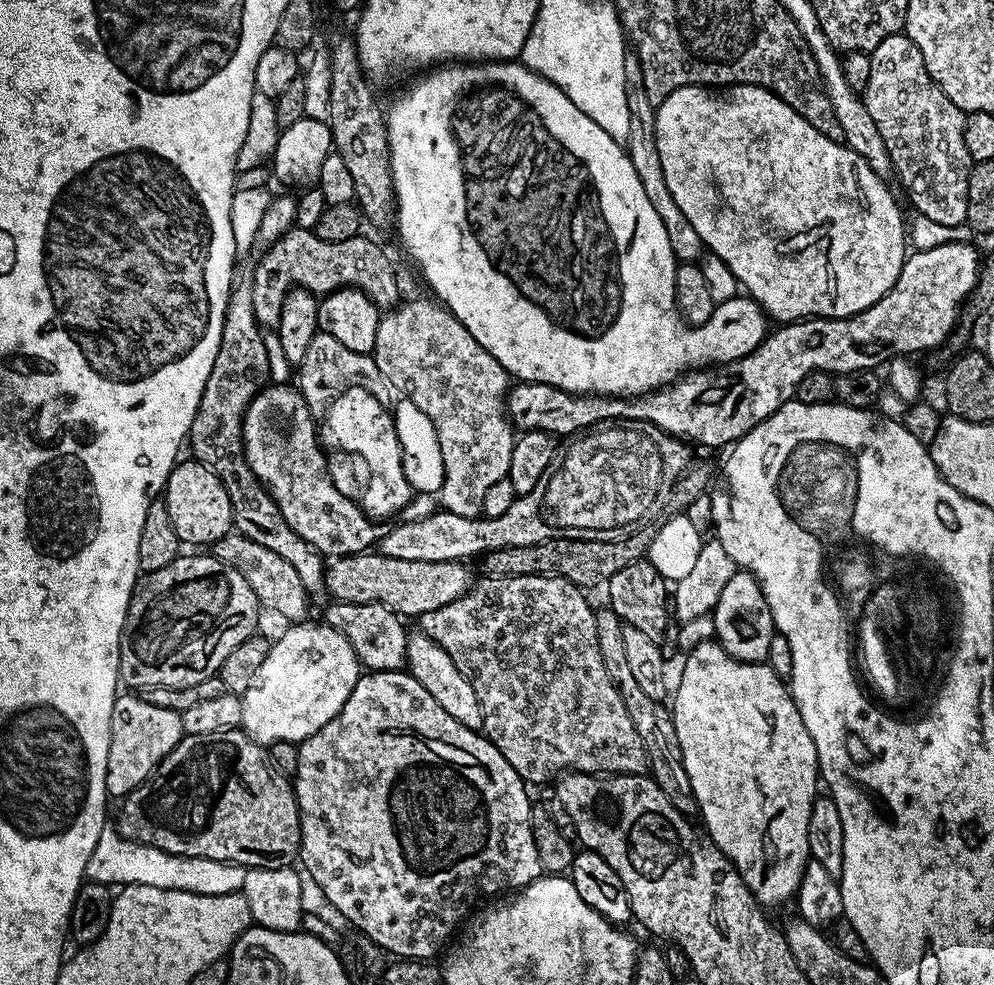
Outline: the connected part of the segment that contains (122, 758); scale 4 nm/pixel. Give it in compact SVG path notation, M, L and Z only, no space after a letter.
M136 694L117 695L110 718L110 750L106 762L106 790L109 797L123 798L133 792L142 781L149 779L170 750L178 746L186 733L182 715L164 704L139 700Z

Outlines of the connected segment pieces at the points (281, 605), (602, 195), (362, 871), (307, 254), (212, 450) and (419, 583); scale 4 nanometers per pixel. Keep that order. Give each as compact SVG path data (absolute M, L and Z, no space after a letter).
M235 530L211 545L210 552L226 566L238 570L238 574L242 574L246 582L250 582L250 590L254 590L254 594L260 599L261 609L268 611L269 608L274 615L288 620L284 622L300 622L307 617L304 615L308 612L310 594L306 586L302 586L298 570L294 570L294 566L290 566L290 562L286 562L282 554L274 554L274 550L266 550L266 546L258 546L258 542L241 536Z
M449 62L443 66L436 66L431 69L421 80L416 80L409 86L408 92L404 92L389 108L386 108L386 123L388 126L388 154L390 156L390 170L392 171L392 185L396 195L396 214L394 217L394 229L400 235L400 240L404 243L404 248L408 251L408 256L420 267L420 272L424 275L426 283L432 287L431 295L439 303L443 304L449 312L452 312L470 330L470 334L483 346L487 352L494 354L498 362L508 371L509 377L520 382L531 382L533 384L552 384L556 388L561 388L567 392L579 392L581 394L595 394L597 396L623 396L631 398L641 396L645 392L652 392L655 388L662 388L666 384L684 375L689 370L699 370L708 365L727 364L730 360L740 360L746 354L750 354L763 342L764 337L770 331L770 320L763 308L747 294L737 294L726 302L716 306L706 322L695 326L684 323L684 317L676 309L676 295L674 294L674 274L676 273L677 258L672 253L670 238L666 234L666 226L662 226L662 218L658 218L658 210L650 203L650 198L646 198L646 190L642 190L642 182L638 179L638 173L630 162L625 145L620 144L594 118L586 118L570 98L558 86L554 86L546 78L542 78L536 72L531 72L519 62Z
M407 670L365 671L354 686L350 698L346 698L340 713L326 722L322 730L306 737L299 745L299 750L298 770L294 777L296 804L300 808L299 863L304 863L303 871L312 875L313 882L324 891L325 898L352 923L349 925L357 932L365 932L385 953L392 955L393 952L396 955L393 957L407 958L412 962L431 961L431 956L449 943L458 925L469 915L473 907L471 904L483 892L500 892L503 888L519 890L531 880L540 879L542 869L532 833L534 804L528 801L526 781L518 775L514 766L510 766L510 762L506 762L506 758L502 758L500 751L489 742L487 736L450 718L450 714L446 714L446 710L442 710L442 706L438 706L436 699L426 691L426 686L422 686L422 682L414 679Z
M294 226L286 235L280 236L278 242L271 244L259 259L256 268L251 269L252 301L254 302L254 318L264 330L276 330L278 328L283 298L292 288L297 286L315 294L337 292L338 289L347 287L359 288L381 310L395 309L402 300L400 284L396 281L396 268L392 265L391 258L367 234L346 238L346 242L322 242L322 238L318 238L315 231Z
M214 358L214 370L210 370L210 378L206 378L206 386L202 390L198 410L194 414L194 422L186 437L187 443L192 443L191 455L215 472L222 486L226 486L226 494L230 494L230 500L240 500L240 496L265 496L268 493L244 461L242 426L248 403L265 387L269 376L268 360Z
M369 550L355 556L338 556L326 568L326 592L342 604L384 604L401 617L419 618L454 598L462 598L474 583L469 565L463 560L446 562L406 562Z

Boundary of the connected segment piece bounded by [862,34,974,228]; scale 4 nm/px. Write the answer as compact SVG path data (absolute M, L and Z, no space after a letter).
M906 34L886 38L870 55L870 82L866 82L866 90L862 93L864 105L870 110L870 118L878 122L878 131L882 133L882 142L886 142L895 175L900 175L900 184L908 191L915 211L933 222L942 222L944 228L965 223L968 173L974 163L964 141L965 113L932 81L922 50L918 50Z

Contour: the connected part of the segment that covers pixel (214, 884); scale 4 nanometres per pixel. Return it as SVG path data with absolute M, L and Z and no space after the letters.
M106 826L102 830L90 854L84 874L88 880L97 880L109 886L141 884L158 886L162 890L182 890L207 896L240 892L246 882L246 871L239 864L228 864L224 860L197 860L194 856L166 854L157 848L127 840L112 826Z

